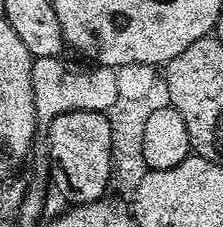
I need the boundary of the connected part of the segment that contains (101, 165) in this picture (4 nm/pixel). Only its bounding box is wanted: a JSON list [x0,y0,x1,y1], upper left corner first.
[45,109,112,205]

